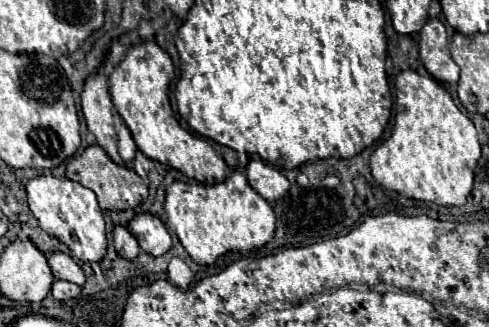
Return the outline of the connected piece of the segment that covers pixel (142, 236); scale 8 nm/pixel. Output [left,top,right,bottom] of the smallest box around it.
[128,213,172,255]

